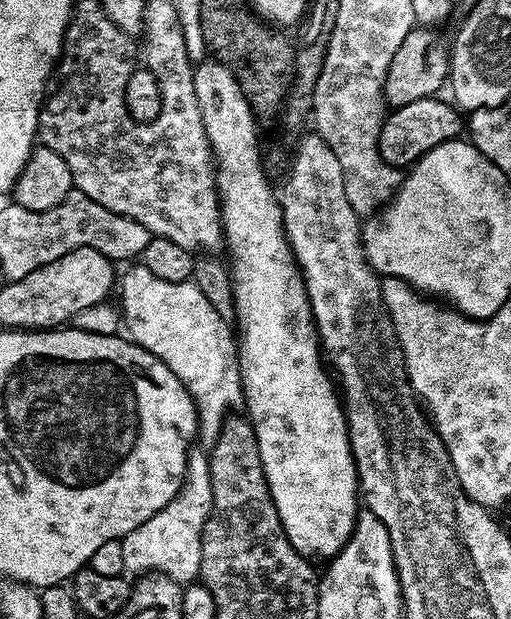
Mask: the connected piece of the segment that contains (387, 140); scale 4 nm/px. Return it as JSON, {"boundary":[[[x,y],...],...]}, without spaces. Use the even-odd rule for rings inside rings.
{"boundary":[[[435,96],[432,98],[425,98],[424,100],[412,100],[412,104],[393,107],[393,109],[387,113],[386,118],[383,120],[383,126],[380,128],[379,154],[383,157],[383,160],[390,166],[410,168],[432,148],[443,146],[445,142],[455,141],[455,139],[461,135],[458,134],[461,130],[463,133],[464,118],[457,105],[451,104],[449,101],[447,102],[448,103],[442,99],[442,96]]]}

